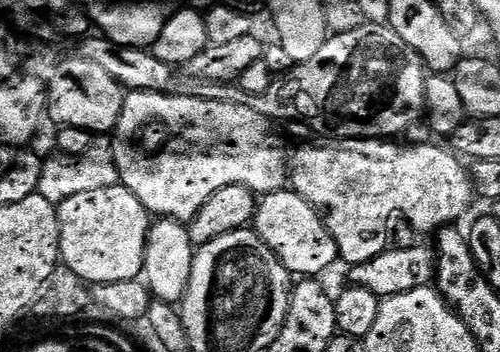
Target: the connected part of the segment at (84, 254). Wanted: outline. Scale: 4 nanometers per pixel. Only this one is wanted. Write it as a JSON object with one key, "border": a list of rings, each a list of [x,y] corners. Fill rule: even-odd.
{"border":[[[108,192],[80,204],[62,222],[60,256],[63,265],[85,283],[97,286],[137,281],[144,268],[144,255],[148,253],[149,211],[127,192]]]}

